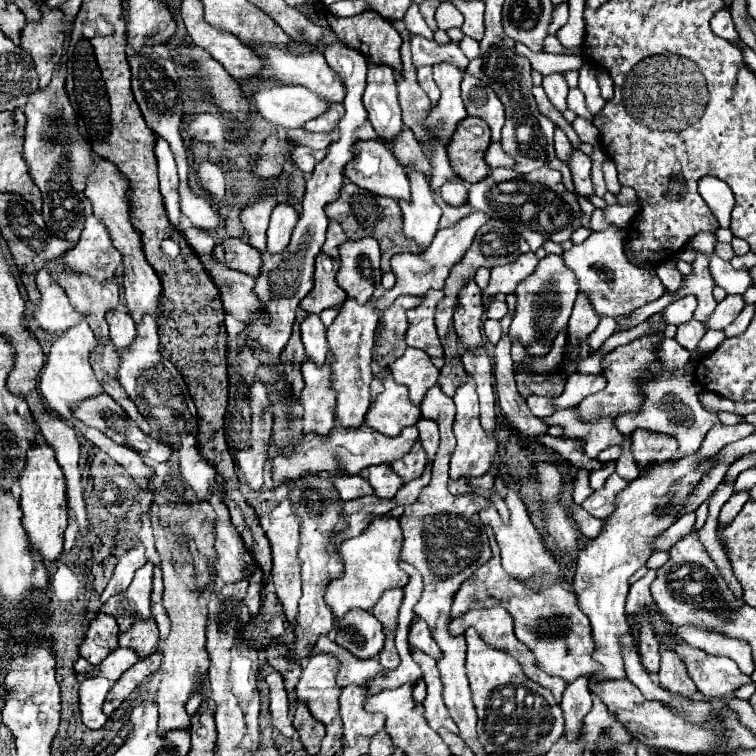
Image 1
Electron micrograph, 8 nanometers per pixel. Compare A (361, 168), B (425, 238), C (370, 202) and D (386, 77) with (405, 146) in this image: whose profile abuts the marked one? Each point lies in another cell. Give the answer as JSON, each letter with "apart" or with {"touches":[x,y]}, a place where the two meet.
{"A":{"touches":[396,157]},"B":{"touches":[418,170]},"C":"apart","D":{"touches":[398,134]}}

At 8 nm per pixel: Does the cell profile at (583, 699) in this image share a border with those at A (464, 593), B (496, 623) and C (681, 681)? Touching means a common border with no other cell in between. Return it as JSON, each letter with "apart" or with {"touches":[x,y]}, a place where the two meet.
{"A":{"touches":[579,677]},"B":{"touches":[562,692]},"C":"apart"}

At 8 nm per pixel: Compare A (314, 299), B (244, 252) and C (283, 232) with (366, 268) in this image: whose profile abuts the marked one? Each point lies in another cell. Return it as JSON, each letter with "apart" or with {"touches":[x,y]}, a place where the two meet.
{"A":{"touches":[338,283]},"B":"apart","C":"apart"}

